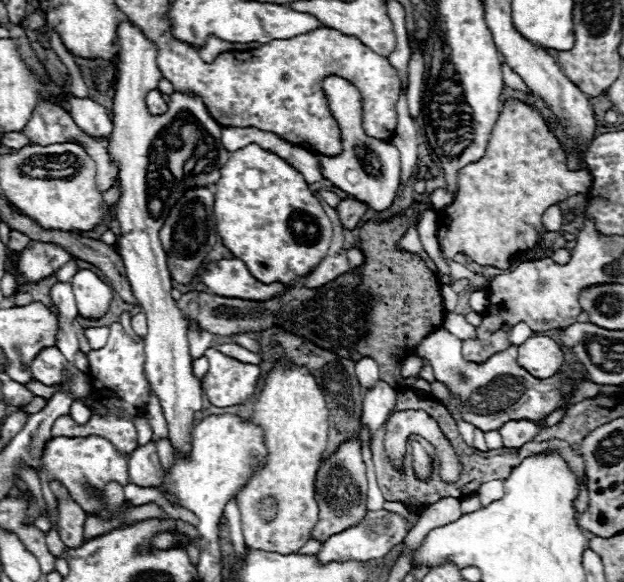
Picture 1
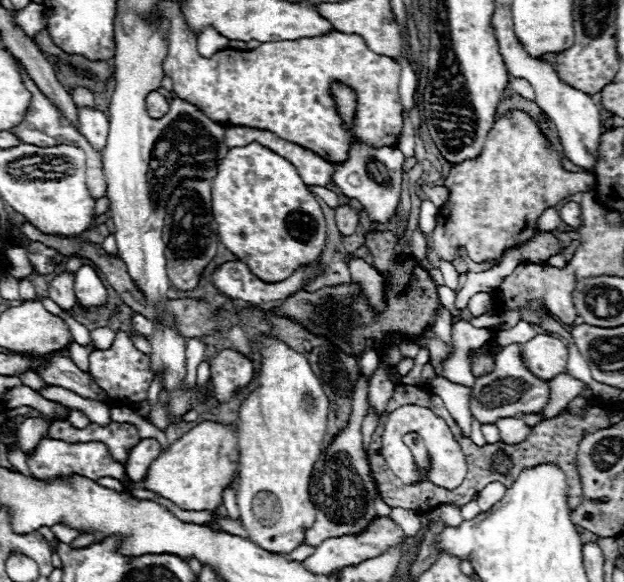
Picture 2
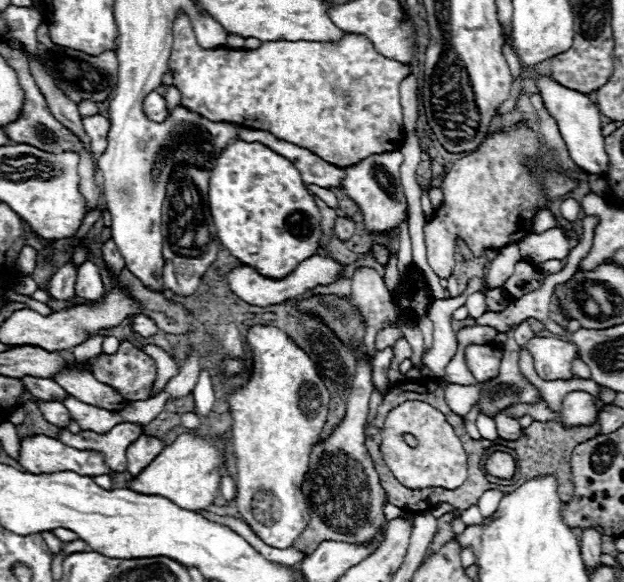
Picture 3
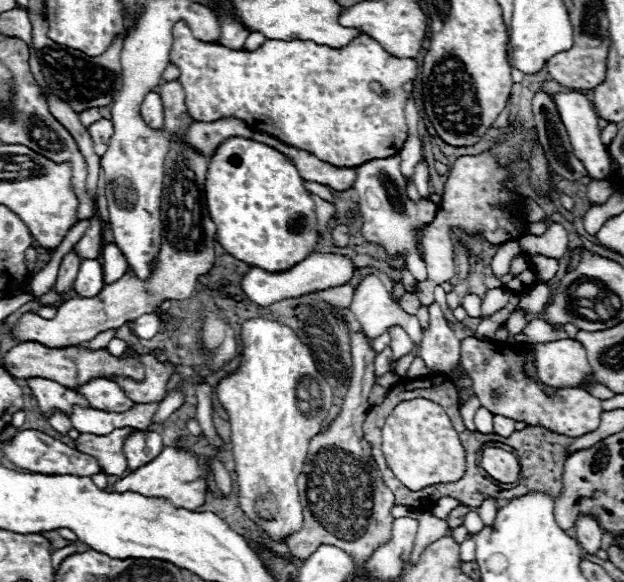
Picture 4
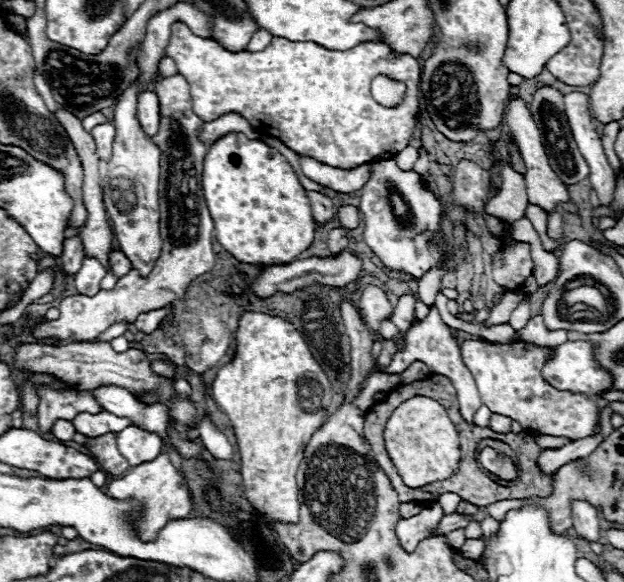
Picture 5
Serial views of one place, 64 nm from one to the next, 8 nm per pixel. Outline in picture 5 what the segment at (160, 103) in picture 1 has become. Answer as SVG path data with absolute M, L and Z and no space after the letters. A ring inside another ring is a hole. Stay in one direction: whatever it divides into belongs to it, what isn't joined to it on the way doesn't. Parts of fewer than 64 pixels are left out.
M142 92L138 96L138 106L136 106L136 118L142 126L142 130L148 136L154 136L160 126L160 102L154 92Z

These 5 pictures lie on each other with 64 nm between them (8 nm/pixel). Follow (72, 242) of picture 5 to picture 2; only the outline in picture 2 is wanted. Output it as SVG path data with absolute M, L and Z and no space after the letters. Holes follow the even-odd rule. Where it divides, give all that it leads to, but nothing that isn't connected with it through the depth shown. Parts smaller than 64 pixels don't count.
M62 272L50 282L50 294L48 294L62 310L70 310L76 304L74 296L74 274Z

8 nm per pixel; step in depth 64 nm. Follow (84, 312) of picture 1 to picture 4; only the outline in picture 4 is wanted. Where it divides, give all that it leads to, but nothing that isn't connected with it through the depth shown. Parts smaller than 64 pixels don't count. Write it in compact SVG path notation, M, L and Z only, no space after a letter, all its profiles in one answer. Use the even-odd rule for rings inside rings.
M82 260L80 272L74 280L74 292L78 296L96 296L104 288L102 264L98 260Z

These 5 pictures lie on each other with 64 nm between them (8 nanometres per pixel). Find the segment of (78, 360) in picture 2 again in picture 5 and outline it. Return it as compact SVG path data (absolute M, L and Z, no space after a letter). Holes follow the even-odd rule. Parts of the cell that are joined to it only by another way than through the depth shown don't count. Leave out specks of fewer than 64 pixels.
M116 322L116 324L112 324L106 332L102 332L100 338L102 338L102 340L112 340L112 338L116 338L116 336L122 336L126 330L128 330L128 322Z

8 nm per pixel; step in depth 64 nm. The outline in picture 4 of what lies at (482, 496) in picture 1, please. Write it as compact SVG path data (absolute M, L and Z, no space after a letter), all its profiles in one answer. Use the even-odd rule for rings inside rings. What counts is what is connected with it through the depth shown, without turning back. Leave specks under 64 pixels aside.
M488 498L488 500L484 500L484 502L482 502L482 506L478 508L478 514L480 514L480 518L482 518L484 526L494 524L494 518L496 518L496 504L498 504L498 500Z

